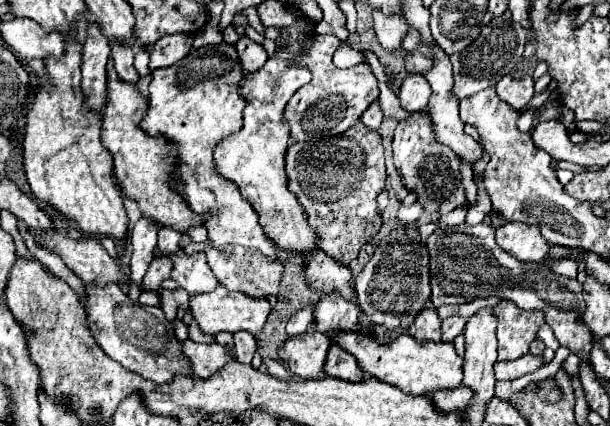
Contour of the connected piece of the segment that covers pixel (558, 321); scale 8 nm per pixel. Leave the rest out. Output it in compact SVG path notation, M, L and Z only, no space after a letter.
M460 224L460 226L448 226L448 228L440 228L436 230L430 238L428 238L428 250L432 254L432 262L434 266L430 266L430 274L432 274L432 306L438 308L442 304L464 304L464 302L472 302L476 298L488 298L490 294L498 294L504 300L512 300L518 308L522 310L540 310L544 312L544 320L546 324L554 330L556 340L560 342L560 346L566 346L572 354L576 354L580 360L584 360L588 366L590 358L588 354L592 352L592 332L588 330L588 326L578 320L578 316L582 318L584 314L584 298L582 298L582 284L576 278L566 278L566 276L558 276L554 274L544 262L540 264L524 264L520 260L516 260L512 254L508 254L506 250L502 250L496 240L494 240L494 228L490 224L476 224L476 226L468 226L468 224Z

